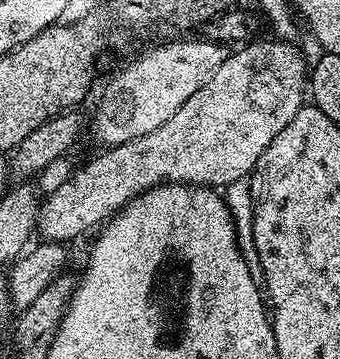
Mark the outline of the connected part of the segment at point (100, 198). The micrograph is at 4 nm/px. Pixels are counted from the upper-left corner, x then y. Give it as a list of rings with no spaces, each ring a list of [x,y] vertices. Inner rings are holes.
[[[274,38],[248,44],[241,46],[246,48],[238,52],[236,49],[230,54],[227,62],[223,62],[223,66],[219,66],[219,70],[215,70],[211,78],[207,78],[207,82],[203,82],[203,86],[199,86],[199,90],[195,90],[195,94],[191,94],[191,98],[187,98],[187,102],[183,102],[183,106],[179,106],[179,110],[175,110],[175,114],[171,114],[163,126],[159,126],[159,130],[151,130],[151,134],[143,134],[131,142],[112,145],[102,151],[105,152],[102,156],[87,161],[85,168],[79,169],[74,176],[67,177],[49,197],[45,196],[37,210],[36,235],[41,235],[40,239],[45,242],[70,242],[84,232],[92,233],[103,221],[124,208],[134,196],[158,184],[172,182],[190,186],[226,186],[248,177],[263,150],[271,146],[275,134],[279,134],[279,130],[283,130],[283,126],[295,118],[307,100],[307,60],[305,64],[296,43]]]

